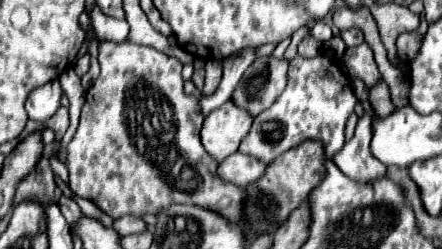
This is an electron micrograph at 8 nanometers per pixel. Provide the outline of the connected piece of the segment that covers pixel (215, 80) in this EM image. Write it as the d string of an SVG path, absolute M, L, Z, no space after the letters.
M206 62L206 86L202 94L212 94L222 78L222 62Z

